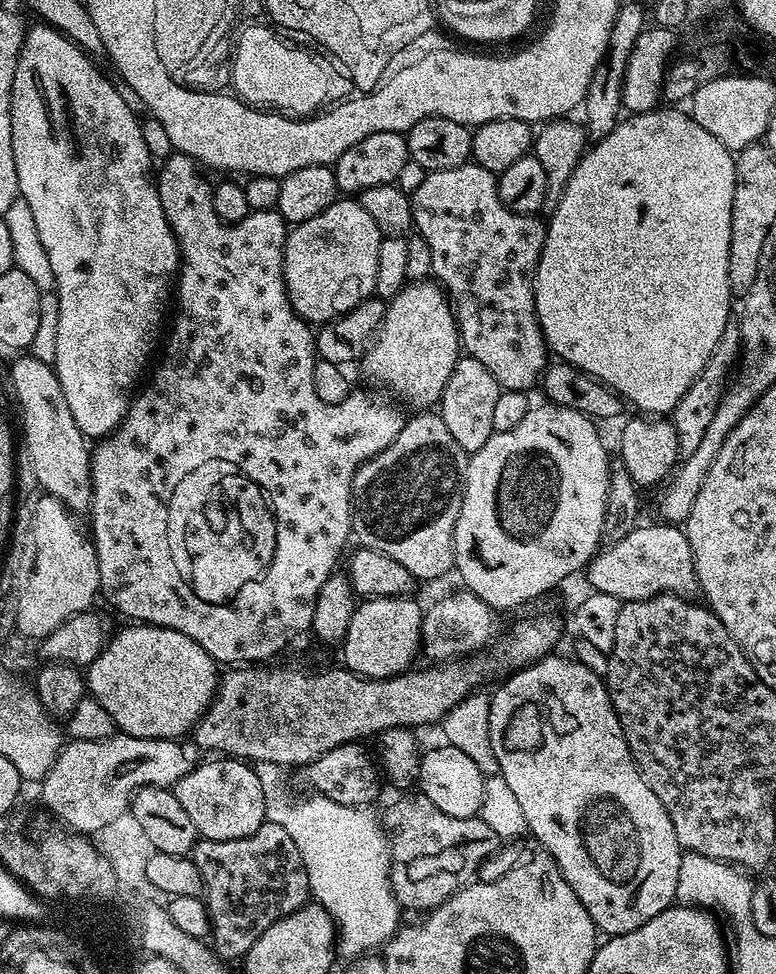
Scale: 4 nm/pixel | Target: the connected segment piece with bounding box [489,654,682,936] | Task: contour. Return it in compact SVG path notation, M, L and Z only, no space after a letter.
M549 654L542 657L540 660L534 661L532 664L528 664L523 668L513 671L508 681L497 690L496 693L492 692L489 702L489 734L490 743L494 748L494 755L498 758L498 766L500 767L498 775L506 780L508 786L515 797L518 798L519 805L522 806L522 811L525 815L525 826L530 836L533 836L537 840L537 845L542 846L543 851L547 852L552 857L553 862L558 866L558 870L566 878L566 882L570 882L570 890L574 890L574 894L578 894L578 898L582 902L582 906L586 906L586 910L590 914L590 918L596 923L597 929L601 933L607 934L608 936L621 936L626 934L630 930L638 930L638 926L646 926L646 922L650 922L650 918L654 918L662 910L673 907L674 901L676 900L676 891L678 890L678 866L680 865L680 857L682 855L682 849L678 842L678 834L674 834L674 822L670 822L670 814L666 814L666 810L662 806L662 802L658 802L658 794L654 794L654 790L650 790L650 786L646 786L646 782L642 778L642 774L638 770L638 766L634 762L634 758L630 754L628 749L628 743L626 738L622 734L622 726L618 722L616 717L616 711L612 705L612 699L608 697L608 685L602 679L602 676L598 673L594 673L593 670L587 669L586 666L582 665L575 658L567 658L564 656L556 656L557 654Z

